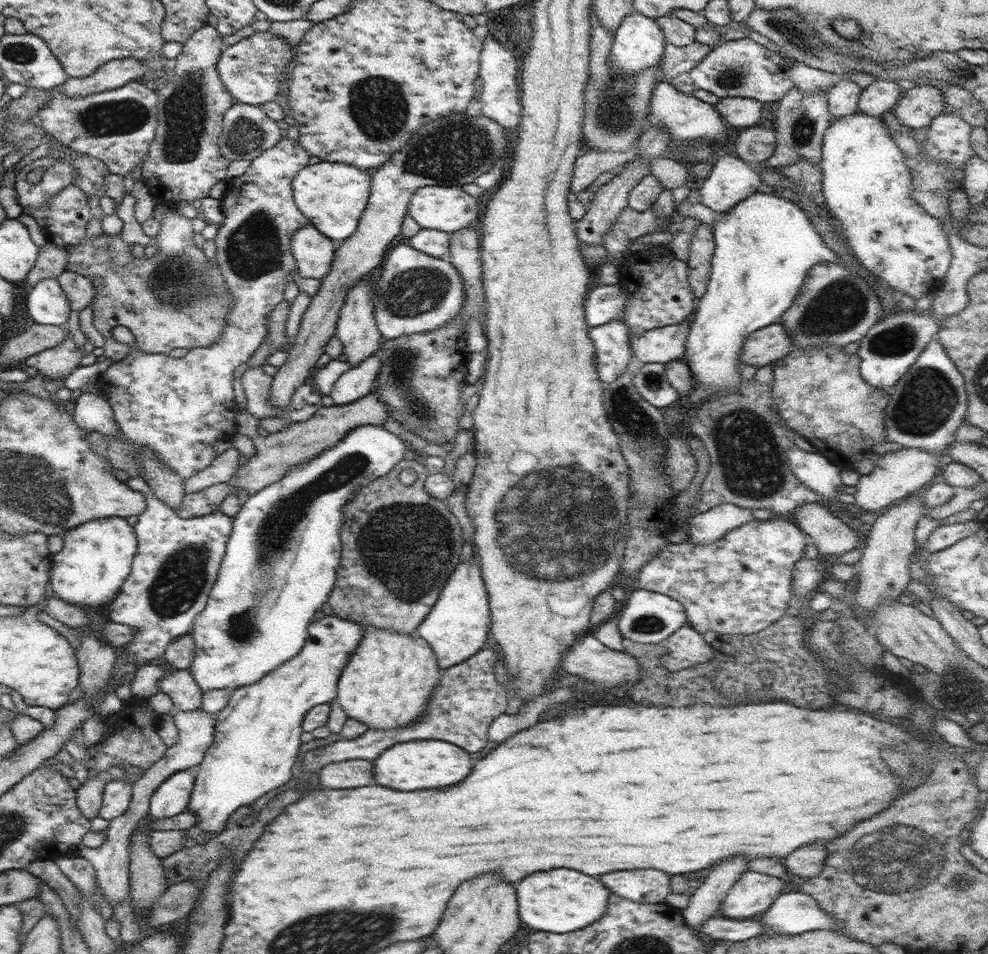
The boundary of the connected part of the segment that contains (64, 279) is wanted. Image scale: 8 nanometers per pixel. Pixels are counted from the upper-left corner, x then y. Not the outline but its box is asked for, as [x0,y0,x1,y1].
[57,271,95,312]

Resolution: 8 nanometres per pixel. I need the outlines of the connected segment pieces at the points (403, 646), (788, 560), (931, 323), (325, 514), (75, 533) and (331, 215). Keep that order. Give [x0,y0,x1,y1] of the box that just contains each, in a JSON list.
[[335,625,440,730],[640,516,808,637],[856,309,942,388],[188,424,406,690],[49,517,138,612],[291,161,371,243]]

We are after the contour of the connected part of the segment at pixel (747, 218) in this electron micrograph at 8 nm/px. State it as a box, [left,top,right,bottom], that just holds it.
[686,190,840,395]

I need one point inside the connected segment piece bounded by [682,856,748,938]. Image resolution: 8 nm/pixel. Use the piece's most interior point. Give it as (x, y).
(705, 902)

